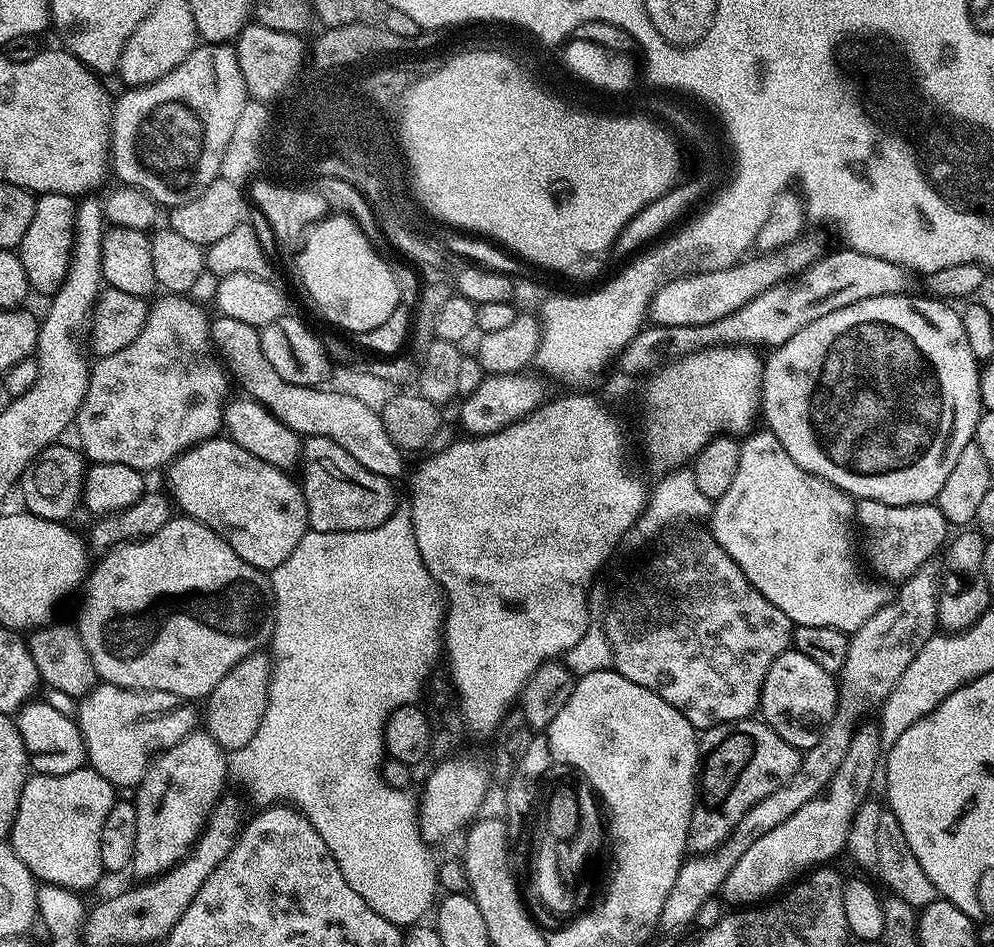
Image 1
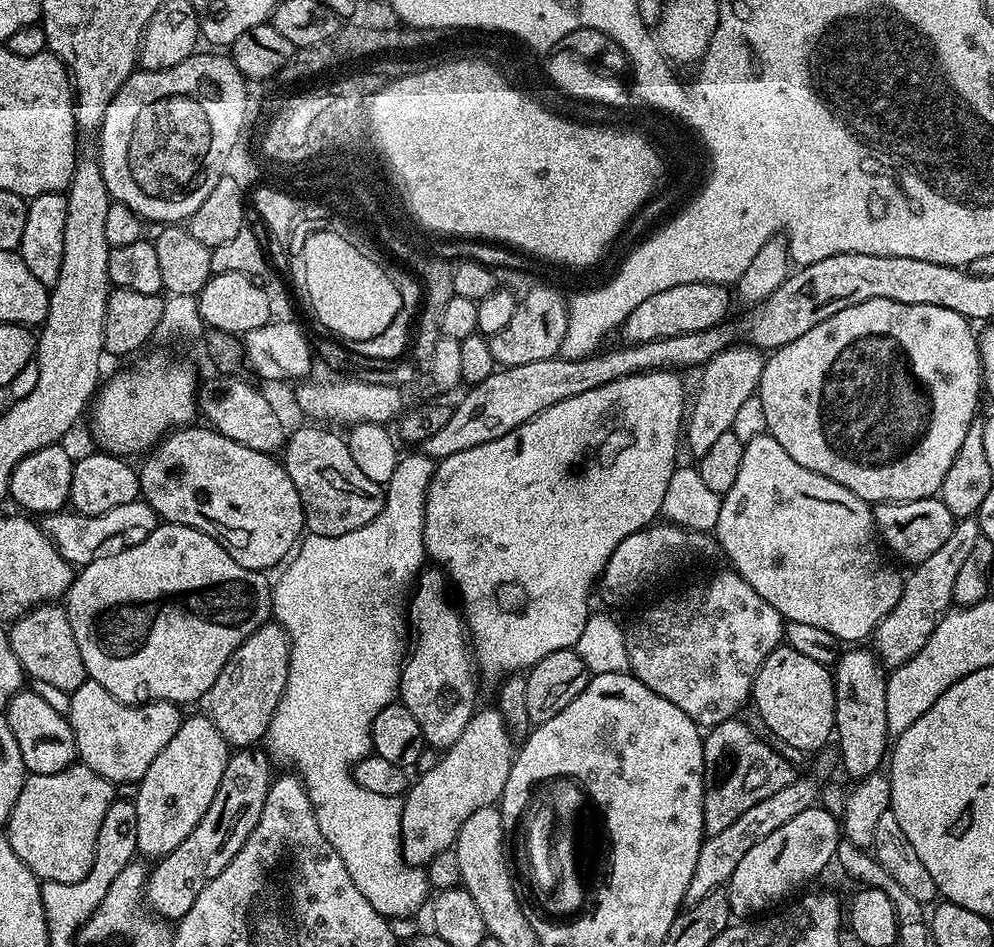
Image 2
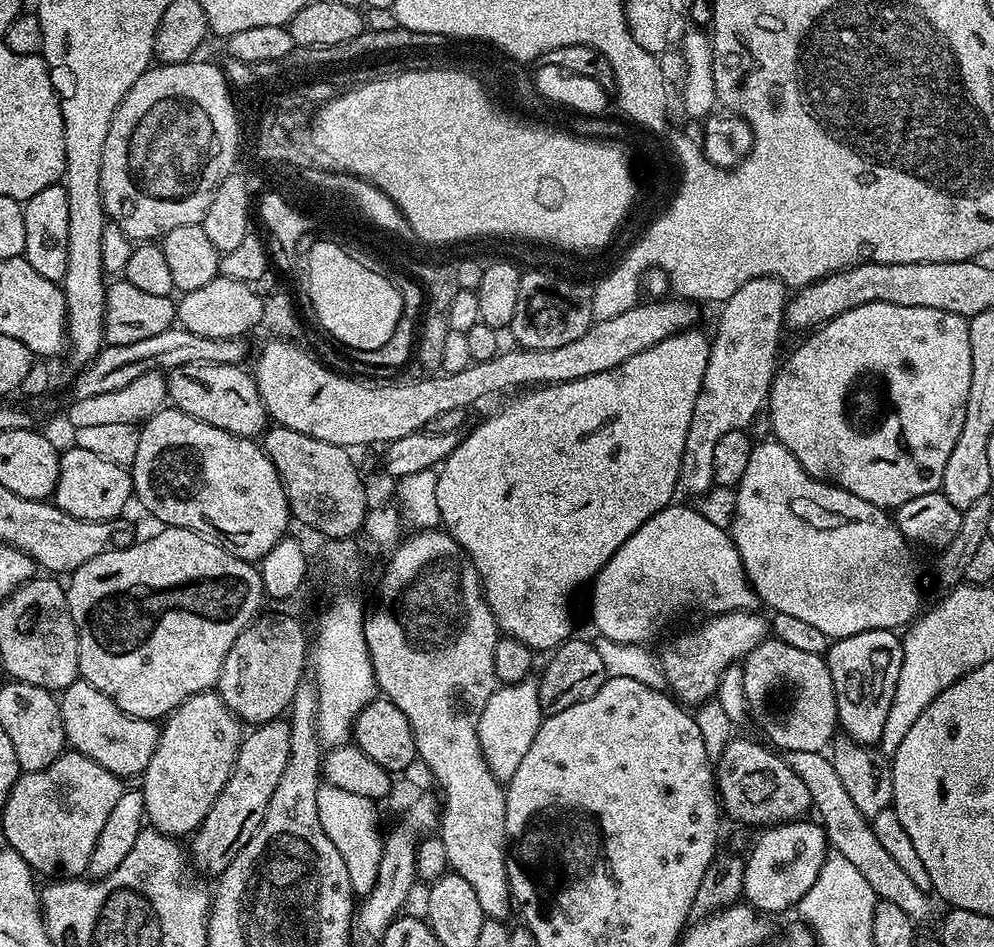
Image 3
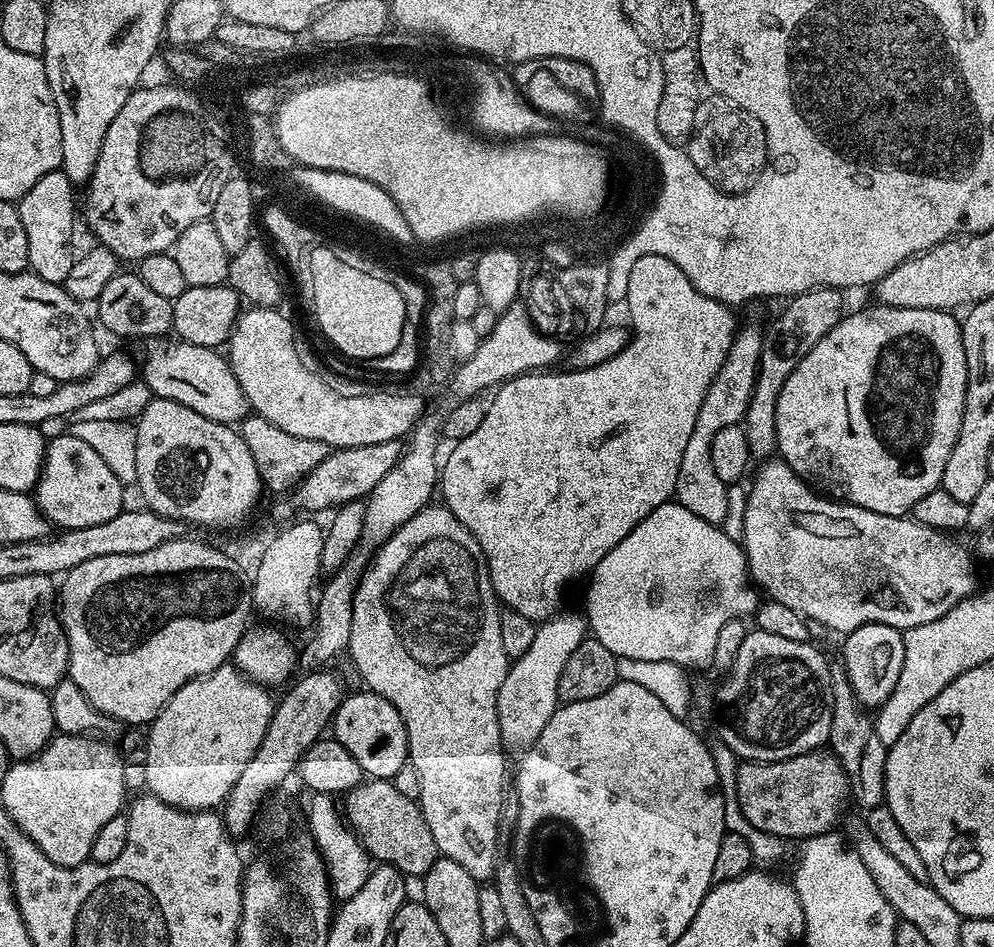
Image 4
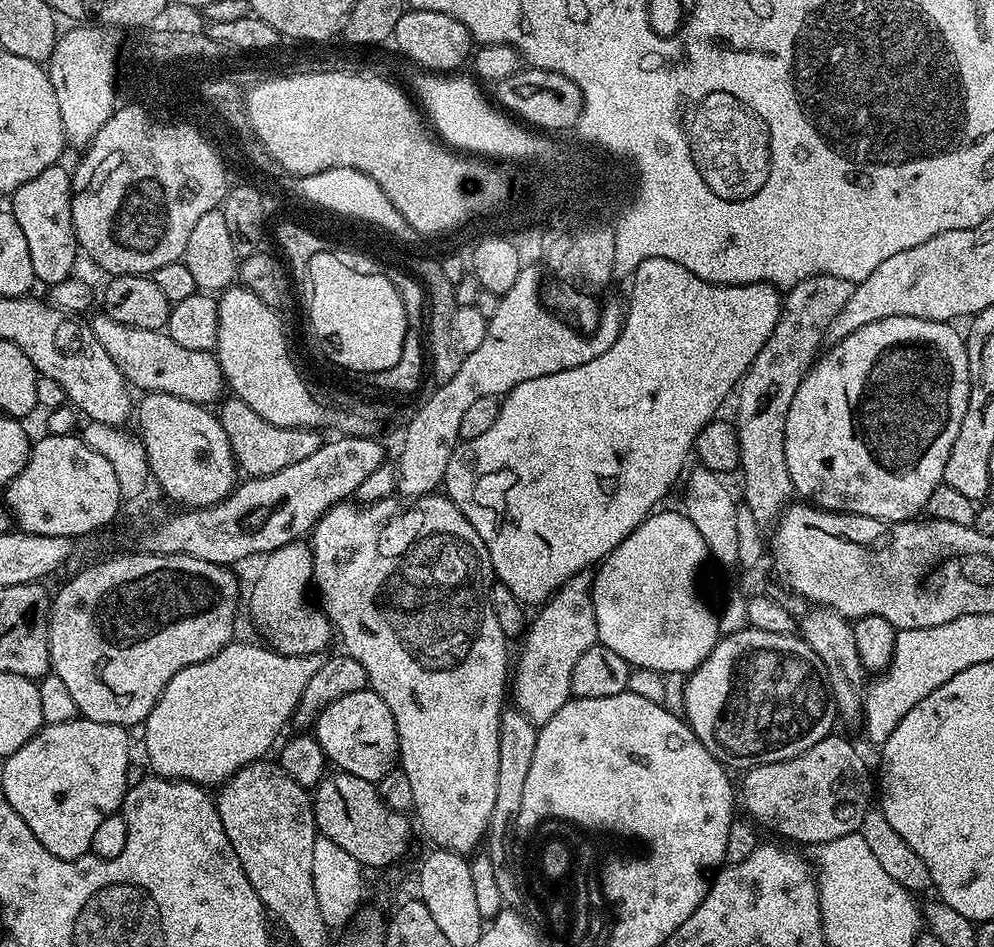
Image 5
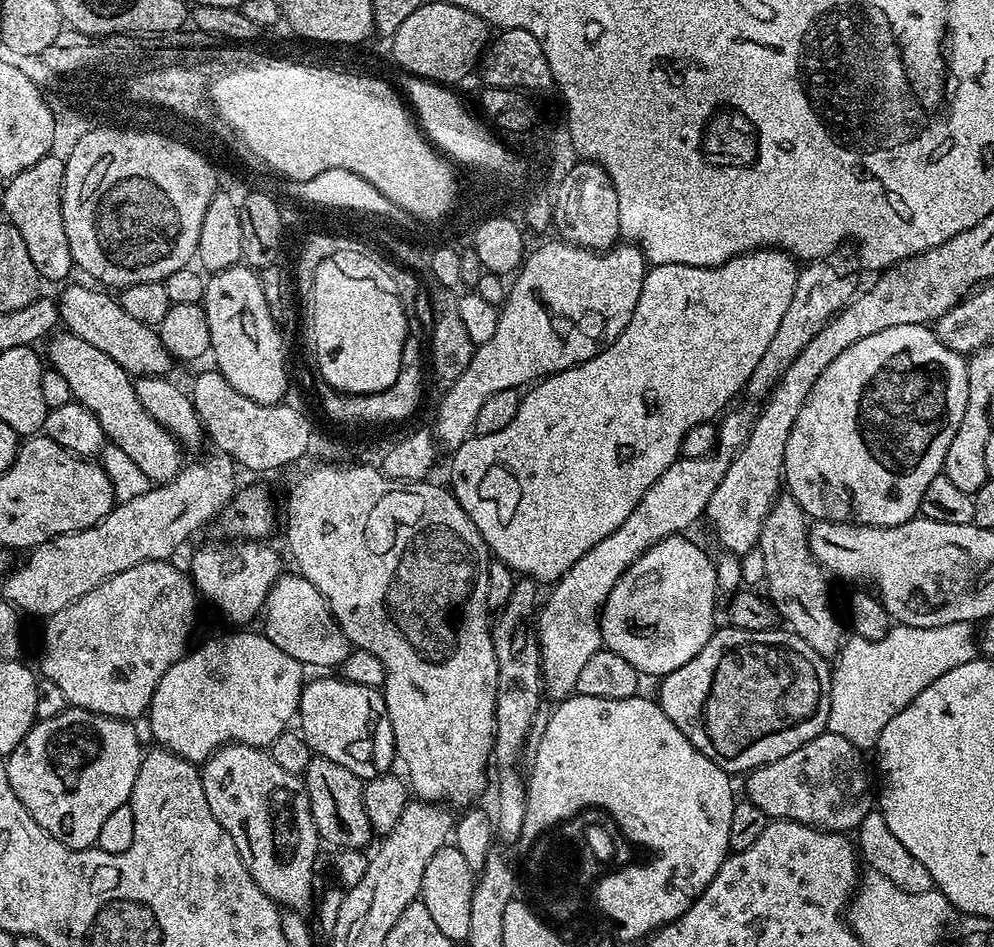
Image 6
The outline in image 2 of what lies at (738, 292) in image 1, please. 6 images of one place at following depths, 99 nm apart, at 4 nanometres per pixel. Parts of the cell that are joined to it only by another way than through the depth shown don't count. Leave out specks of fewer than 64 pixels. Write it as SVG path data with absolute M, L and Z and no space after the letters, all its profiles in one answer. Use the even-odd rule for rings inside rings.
M694 282L682 286L670 286L670 290L658 290L658 294L650 294L646 302L641 302L624 320L622 325L623 339L629 344L641 344L658 338L670 338L678 334L694 334L705 332L725 323L724 315L731 306L733 297L728 297L729 289L722 284Z

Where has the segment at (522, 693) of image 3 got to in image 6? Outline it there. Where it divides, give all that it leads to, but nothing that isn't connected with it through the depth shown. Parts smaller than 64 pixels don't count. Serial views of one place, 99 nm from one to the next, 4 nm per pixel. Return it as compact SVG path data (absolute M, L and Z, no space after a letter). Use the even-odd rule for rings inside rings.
M731 412L719 421L718 447L712 455L693 460L675 460L666 474L659 476L654 486L642 494L638 506L630 510L630 518L626 518L614 534L602 538L598 546L586 550L586 554L582 554L582 558L578 558L578 562L574 562L574 566L570 566L570 570L566 570L566 574L551 585L552 593L538 612L540 671L547 699L559 702L573 695L582 666L586 666L588 659L601 651L600 613L618 578L622 578L626 569L650 546L665 536L687 533L687 528L707 513L710 494L714 494L726 470L732 465L734 450L741 448L752 432L751 415Z

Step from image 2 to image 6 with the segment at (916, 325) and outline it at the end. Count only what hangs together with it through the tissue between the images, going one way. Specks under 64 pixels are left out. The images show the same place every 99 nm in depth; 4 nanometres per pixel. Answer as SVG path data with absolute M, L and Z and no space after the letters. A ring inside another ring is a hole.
M926 324L910 326L890 326L890 330L878 330L878 334L854 342L854 346L846 346L826 370L814 382L814 390L806 398L802 410L790 430L790 438L786 438L786 454L784 455L784 479L787 495L793 496L802 506L804 515L813 521L829 520L832 524L865 524L871 528L889 528L898 526L907 520L916 519L922 494L936 476L941 475L946 458L946 450L950 450L950 441L958 434L958 422L962 422L962 414L966 414L968 401L968 362L961 353L950 350L942 343L935 331Z

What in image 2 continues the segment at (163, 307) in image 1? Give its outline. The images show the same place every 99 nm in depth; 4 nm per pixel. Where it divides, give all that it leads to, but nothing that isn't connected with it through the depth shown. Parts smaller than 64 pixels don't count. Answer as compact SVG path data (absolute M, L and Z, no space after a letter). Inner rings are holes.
M148 364L107 380L108 377L90 408L92 436L103 451L114 456L133 458L147 454L169 432L191 425L198 416L198 379L195 370L184 364Z

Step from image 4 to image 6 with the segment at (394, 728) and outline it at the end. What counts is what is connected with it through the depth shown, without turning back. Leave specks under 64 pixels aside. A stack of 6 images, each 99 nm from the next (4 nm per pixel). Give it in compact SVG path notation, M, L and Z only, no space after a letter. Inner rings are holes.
M324 674L321 680L309 679L305 683L298 713L300 735L316 756L346 766L350 774L363 781L385 775L397 755L383 691L330 675L334 674Z

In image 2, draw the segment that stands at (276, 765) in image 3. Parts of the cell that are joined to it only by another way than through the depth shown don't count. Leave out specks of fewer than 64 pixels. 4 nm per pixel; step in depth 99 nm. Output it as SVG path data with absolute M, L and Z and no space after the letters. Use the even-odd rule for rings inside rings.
M255 747L241 748L229 755L226 770L222 770L222 782L218 782L218 794L214 794L214 802L210 802L198 826L186 834L186 842L174 846L170 854L159 857L157 864L160 865L149 873L144 899L157 916L178 922L186 910L194 906L194 898L198 898L198 894L202 894L202 890L206 890L206 886L230 866L234 854L242 850L246 838L250 838L254 826L258 826L258 818L262 818L268 787L274 779L271 767L267 751Z

